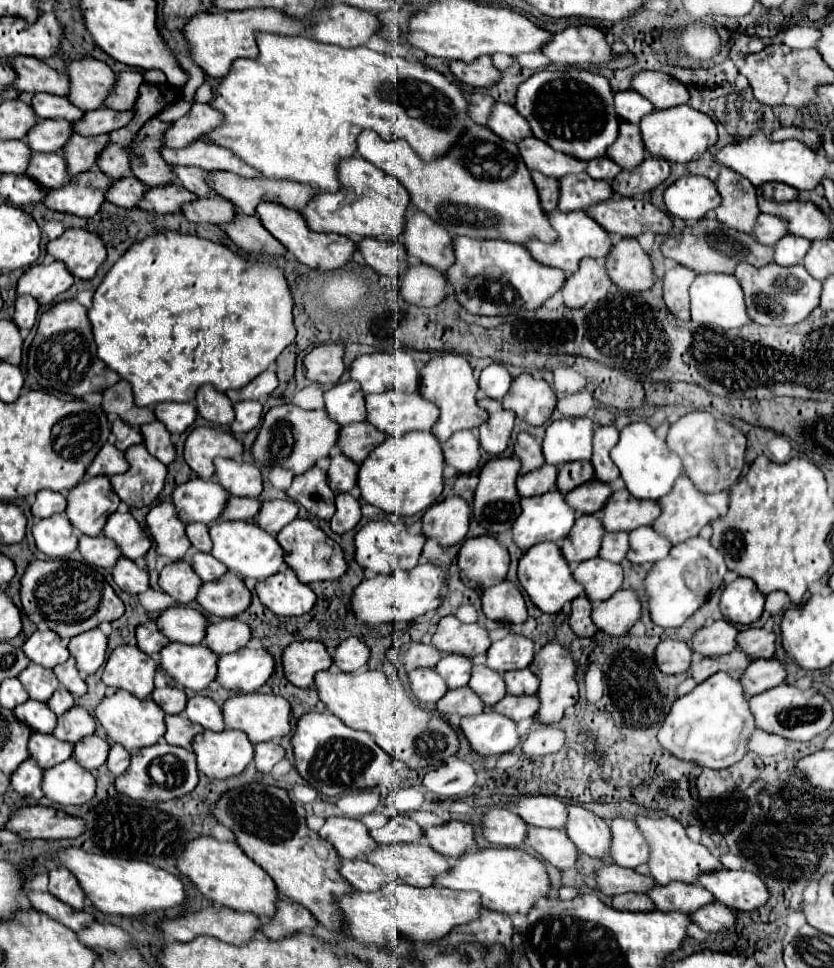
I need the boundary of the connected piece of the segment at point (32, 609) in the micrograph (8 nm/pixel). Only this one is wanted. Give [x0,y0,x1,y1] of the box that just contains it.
[21,559,125,641]

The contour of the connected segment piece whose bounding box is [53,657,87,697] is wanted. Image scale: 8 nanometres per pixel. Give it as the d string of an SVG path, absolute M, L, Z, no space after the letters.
M69 657L65 663L57 665L53 671L55 671L57 679L71 691L73 697L83 697L87 693L87 683L81 679L79 669L75 667L75 659Z

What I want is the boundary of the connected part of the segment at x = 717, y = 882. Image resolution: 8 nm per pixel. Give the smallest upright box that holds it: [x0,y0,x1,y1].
[697,871,769,911]

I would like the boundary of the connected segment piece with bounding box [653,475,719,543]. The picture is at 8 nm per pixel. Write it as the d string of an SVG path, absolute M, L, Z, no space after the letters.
M681 475L671 493L657 503L663 511L653 527L671 543L683 543L689 537L699 535L705 525L719 517L719 513L707 503L707 495L703 495L685 475Z

